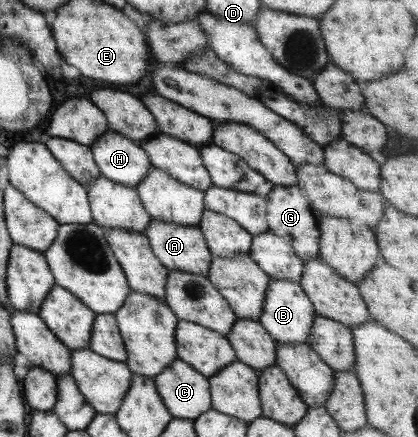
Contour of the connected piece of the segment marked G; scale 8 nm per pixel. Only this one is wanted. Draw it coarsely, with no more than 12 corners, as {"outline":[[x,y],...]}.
{"outline":[[296,185],[265,198],[268,231],[301,261],[317,258],[320,231]]}

